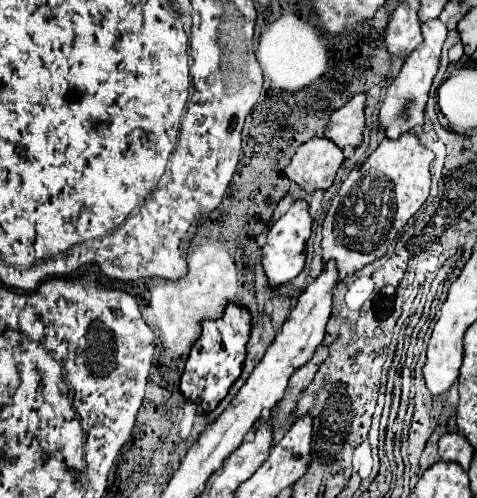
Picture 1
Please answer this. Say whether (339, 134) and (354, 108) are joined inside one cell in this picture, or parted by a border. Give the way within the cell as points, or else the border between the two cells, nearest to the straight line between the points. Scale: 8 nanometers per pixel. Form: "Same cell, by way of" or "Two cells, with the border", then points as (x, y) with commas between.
Same cell, by way of (350, 122)

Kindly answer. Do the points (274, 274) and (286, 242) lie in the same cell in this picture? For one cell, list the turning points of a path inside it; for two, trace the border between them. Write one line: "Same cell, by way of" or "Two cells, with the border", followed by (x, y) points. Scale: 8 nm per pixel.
Same cell, by way of (279, 258)

